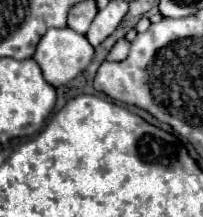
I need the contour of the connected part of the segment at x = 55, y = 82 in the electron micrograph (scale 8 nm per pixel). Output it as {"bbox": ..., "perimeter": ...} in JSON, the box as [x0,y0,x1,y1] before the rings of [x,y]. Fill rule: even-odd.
{"bbox":[34,27,94,87],"perimeter":[[[70,27],[48,29],[40,39],[34,61],[40,65],[44,79],[52,87],[60,87],[80,75],[94,57],[94,47],[88,39]]]}

